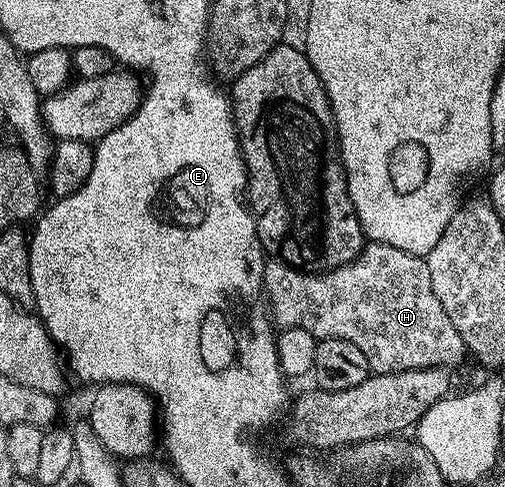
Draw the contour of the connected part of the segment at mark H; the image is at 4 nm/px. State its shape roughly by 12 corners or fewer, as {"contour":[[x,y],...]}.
{"contour":[[369,242],[302,272],[269,258],[278,329],[363,350],[374,373],[467,356],[424,256]]}

